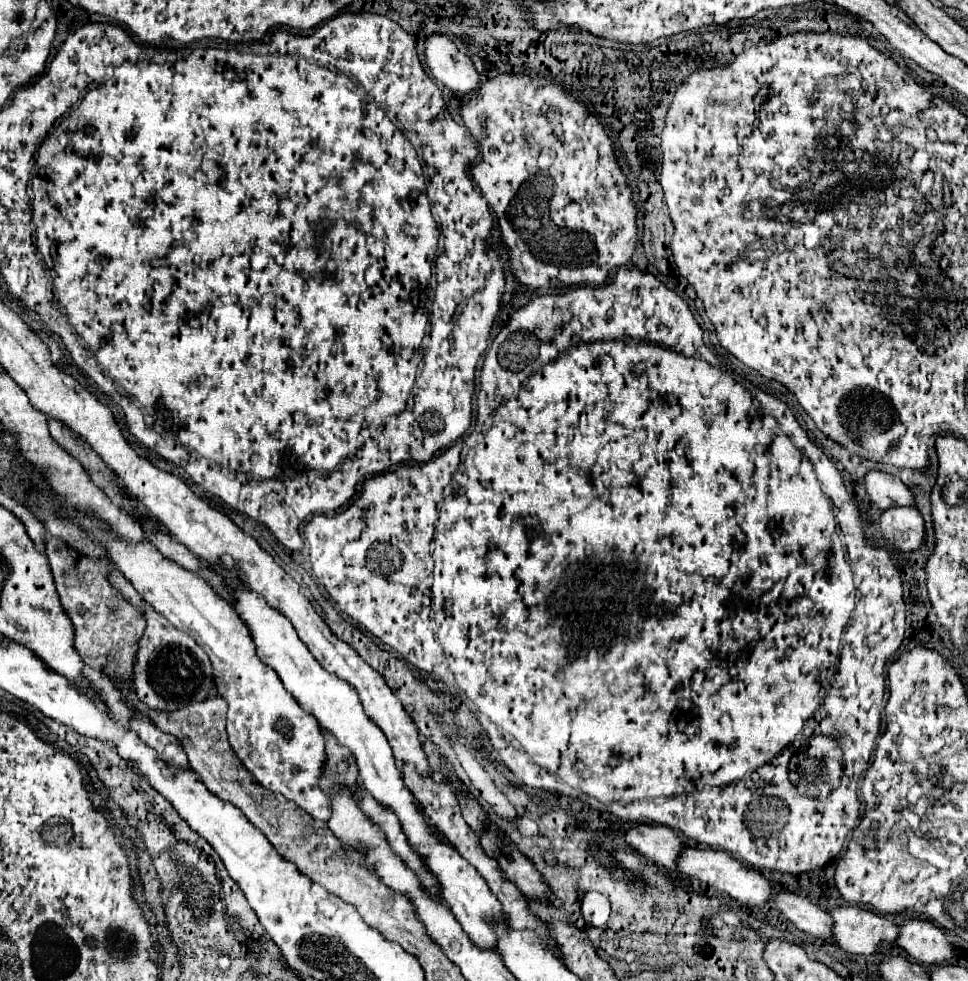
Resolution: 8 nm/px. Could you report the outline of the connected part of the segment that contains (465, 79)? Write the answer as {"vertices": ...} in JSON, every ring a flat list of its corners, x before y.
{"vertices":[[430,36,424,42,424,56,432,76,450,90,466,96,480,86,472,60,462,54,446,36]]}

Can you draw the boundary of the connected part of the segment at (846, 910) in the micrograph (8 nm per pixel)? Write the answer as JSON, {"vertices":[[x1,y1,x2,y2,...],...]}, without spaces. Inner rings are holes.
{"vertices":[[840,906,830,910,834,918,834,940,850,954,870,956,876,954,882,944,896,944,898,926,870,910,860,906]]}

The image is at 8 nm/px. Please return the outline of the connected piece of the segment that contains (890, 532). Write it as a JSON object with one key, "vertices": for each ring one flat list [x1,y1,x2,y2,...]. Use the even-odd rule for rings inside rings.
{"vertices":[[890,508,880,518,882,536,900,552,914,552,924,544,924,518,918,508]]}

